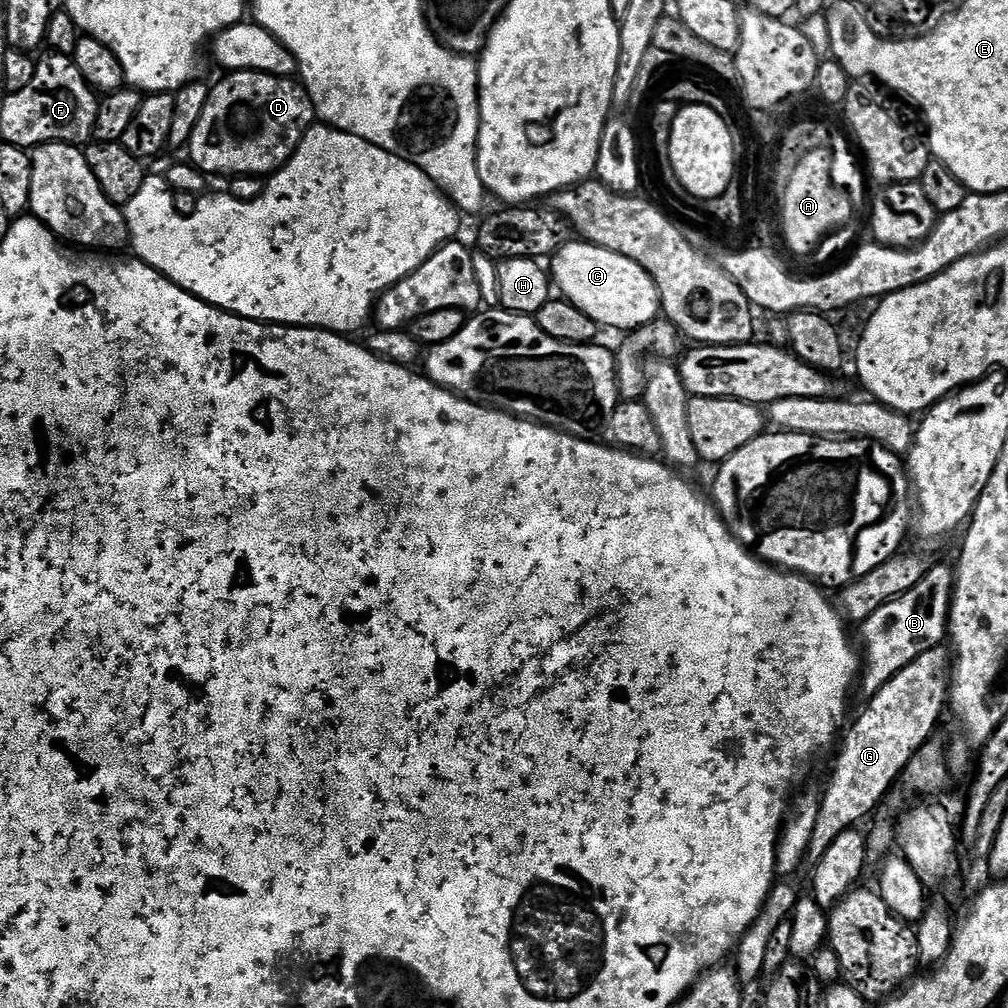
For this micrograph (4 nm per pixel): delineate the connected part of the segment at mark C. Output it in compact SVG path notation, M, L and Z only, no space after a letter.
M573 239L554 253L550 260L550 276L559 295L578 306L582 314L590 314L601 329L617 328L620 334L627 334L661 315L658 286L638 262L583 239Z

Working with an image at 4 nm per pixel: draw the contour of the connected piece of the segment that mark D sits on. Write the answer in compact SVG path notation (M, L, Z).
M228 72L225 77L225 80L221 84L213 83L211 85L212 93L206 102L206 110L202 110L202 118L198 118L198 126L194 126L194 134L192 135L190 145L190 153L192 152L192 156L190 156L191 163L195 164L205 174L213 174L212 172L228 172L227 174L271 174L277 168L281 168L292 157L292 151L300 145L301 140L304 138L304 133L313 127L314 109L312 107L312 99L309 98L303 83L286 76L271 76L265 72Z

